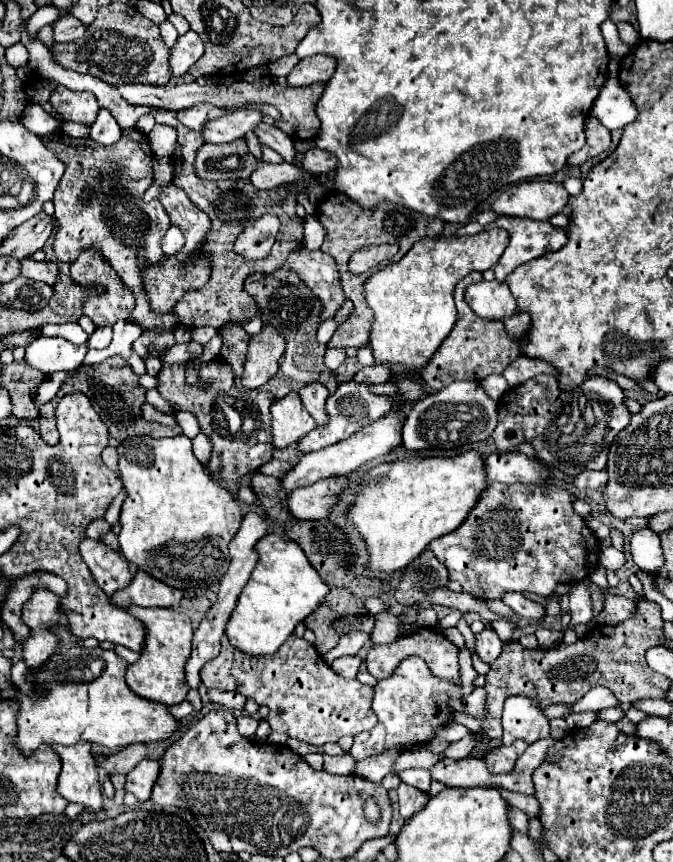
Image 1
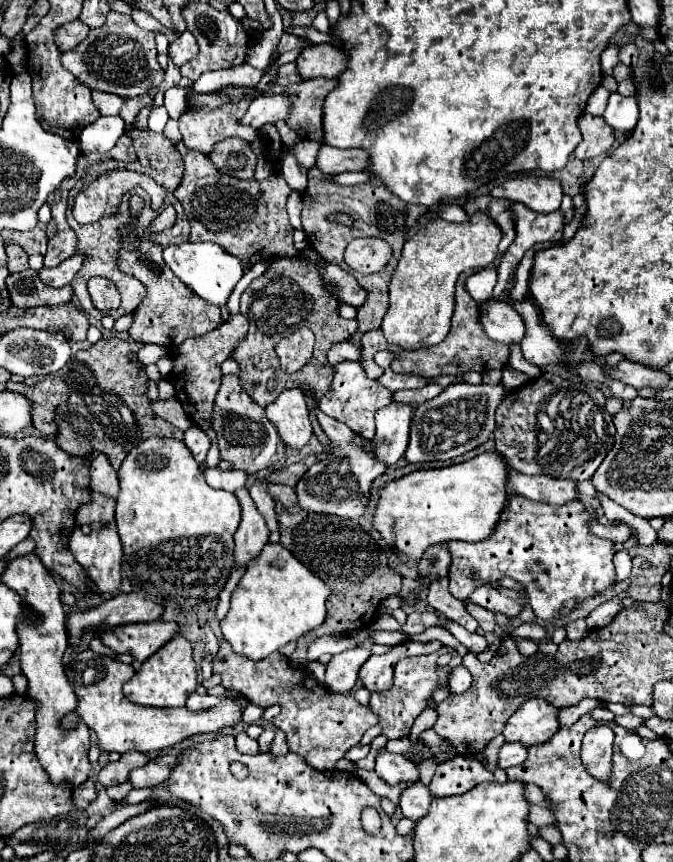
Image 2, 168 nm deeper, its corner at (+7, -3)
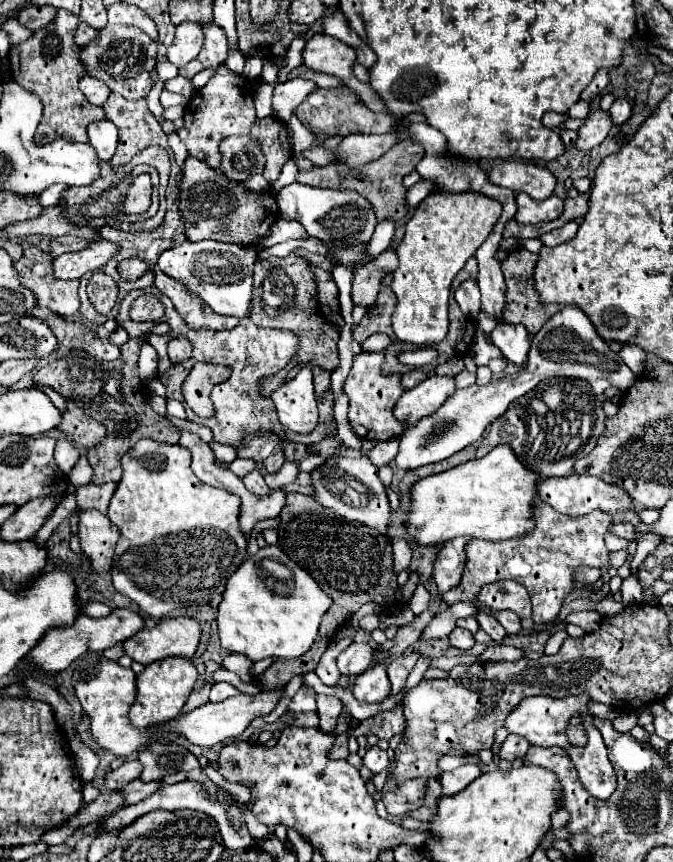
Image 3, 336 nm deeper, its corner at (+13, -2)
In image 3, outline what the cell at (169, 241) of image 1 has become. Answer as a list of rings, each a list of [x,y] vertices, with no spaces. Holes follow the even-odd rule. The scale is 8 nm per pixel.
[[[215,240],[203,242],[183,242],[159,256],[157,266],[189,290],[193,290],[201,300],[205,300],[217,314],[249,318],[251,298],[253,298],[253,264],[257,252],[237,244],[223,244]]]

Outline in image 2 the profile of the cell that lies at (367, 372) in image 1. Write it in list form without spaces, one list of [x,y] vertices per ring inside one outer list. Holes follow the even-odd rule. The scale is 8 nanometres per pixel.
[[[387,369],[377,379],[377,383],[381,383],[383,387],[387,387],[391,391],[399,391],[399,389],[417,389],[417,387],[423,387],[423,385],[427,385],[427,379],[421,377],[421,381],[419,381],[417,375],[397,375],[391,369]]]

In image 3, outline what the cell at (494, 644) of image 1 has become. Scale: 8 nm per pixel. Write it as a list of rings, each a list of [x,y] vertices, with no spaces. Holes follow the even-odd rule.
[[[455,628],[451,634],[449,634],[449,644],[453,646],[453,648],[457,648],[457,650],[469,650],[469,648],[473,648],[473,644],[475,644],[475,640],[473,640],[473,634],[469,632],[469,630],[463,630],[463,628]]]

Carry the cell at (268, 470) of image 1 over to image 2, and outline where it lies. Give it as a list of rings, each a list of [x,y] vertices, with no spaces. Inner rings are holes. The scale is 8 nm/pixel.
[[[293,463],[293,465],[287,465],[283,469],[277,469],[277,471],[271,471],[267,473],[267,481],[269,483],[283,483],[283,485],[289,485],[289,487],[295,487],[297,481],[303,477],[303,473],[307,471],[307,467],[303,463]]]

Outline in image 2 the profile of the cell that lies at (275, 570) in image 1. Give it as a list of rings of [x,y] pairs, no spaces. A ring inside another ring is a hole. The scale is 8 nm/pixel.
[[[267,543],[239,579],[231,595],[231,609],[221,621],[221,633],[233,651],[251,661],[261,661],[285,643],[315,629],[325,619],[325,599],[331,589],[303,567],[281,543]]]

